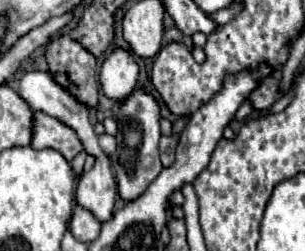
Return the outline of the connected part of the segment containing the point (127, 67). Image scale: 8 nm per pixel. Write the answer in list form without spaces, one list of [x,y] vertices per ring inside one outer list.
[[[113,50],[101,66],[101,88],[111,100],[125,100],[137,86],[139,66],[127,50]]]

